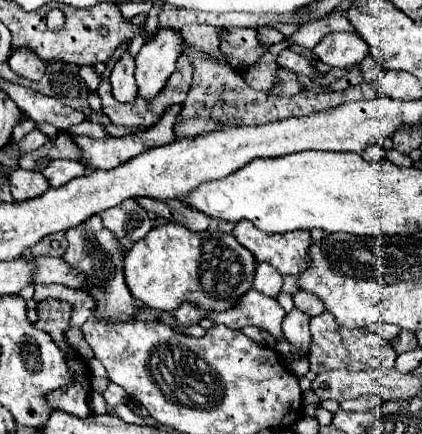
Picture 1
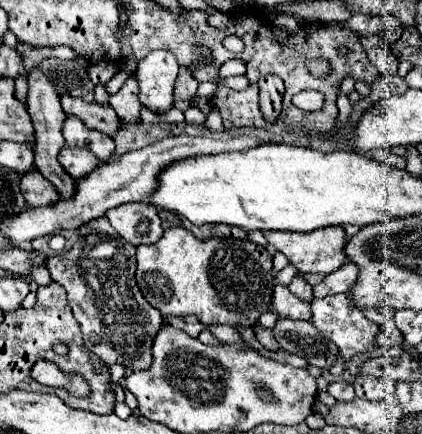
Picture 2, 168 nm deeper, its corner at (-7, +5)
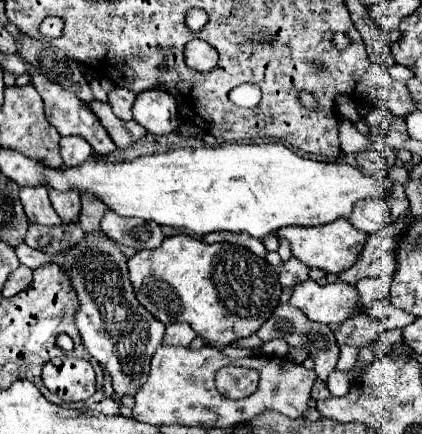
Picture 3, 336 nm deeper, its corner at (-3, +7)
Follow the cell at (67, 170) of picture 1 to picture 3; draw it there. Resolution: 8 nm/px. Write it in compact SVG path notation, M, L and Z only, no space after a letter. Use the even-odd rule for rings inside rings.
M68 136L60 140L60 154L66 166L78 166L86 162L94 152L86 140L80 140L78 136Z

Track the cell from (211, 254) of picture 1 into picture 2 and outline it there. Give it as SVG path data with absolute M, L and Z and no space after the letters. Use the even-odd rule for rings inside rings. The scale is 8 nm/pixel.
M168 228L164 236L150 246L140 246L136 252L136 282L144 298L160 310L164 316L198 316L204 326L228 324L228 326L254 326L258 318L270 310L272 304L272 256L266 248L236 238L212 238L198 240L186 228Z

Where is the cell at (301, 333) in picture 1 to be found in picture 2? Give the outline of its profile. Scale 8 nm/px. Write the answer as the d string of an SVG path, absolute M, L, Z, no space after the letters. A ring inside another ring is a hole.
M296 274L292 278L292 282L288 284L288 290L292 294L296 294L298 298L304 298L304 300L312 300L312 286L306 282L304 274Z

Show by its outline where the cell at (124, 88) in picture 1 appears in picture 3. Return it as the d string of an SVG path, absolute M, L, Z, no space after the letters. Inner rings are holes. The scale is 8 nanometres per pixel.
M116 86L110 94L108 94L108 104L112 106L114 114L120 120L132 120L132 104L134 104L134 92L122 86Z

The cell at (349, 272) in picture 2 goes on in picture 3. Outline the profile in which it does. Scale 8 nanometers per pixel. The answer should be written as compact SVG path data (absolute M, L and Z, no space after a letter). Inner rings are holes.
M400 216L394 224L374 232L368 238L364 252L354 262L354 266L338 274L338 282L356 286L356 282L362 278L392 276L392 268L396 266L394 256L392 256L392 244L396 244L396 232L400 232L400 228L404 228L404 220L406 220L406 216Z

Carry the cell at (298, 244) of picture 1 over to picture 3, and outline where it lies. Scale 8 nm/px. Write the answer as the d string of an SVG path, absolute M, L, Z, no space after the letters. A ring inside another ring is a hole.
M334 220L332 224L324 224L320 228L280 228L274 232L274 236L290 242L294 258L298 258L302 264L308 268L320 268L330 274L338 274L350 268L368 240L368 234L356 230L348 220Z

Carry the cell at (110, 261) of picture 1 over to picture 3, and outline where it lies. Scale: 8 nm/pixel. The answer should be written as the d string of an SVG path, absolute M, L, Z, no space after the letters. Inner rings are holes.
M86 232L86 236L78 244L66 248L64 252L48 254L34 250L28 244L20 244L16 246L16 256L20 264L32 270L46 264L58 264L64 270L78 296L74 322L82 336L84 348L108 370L114 390L120 396L132 396L136 388L148 378L150 358L162 342L164 324L136 300L134 288L128 278L126 256L120 246L104 232Z

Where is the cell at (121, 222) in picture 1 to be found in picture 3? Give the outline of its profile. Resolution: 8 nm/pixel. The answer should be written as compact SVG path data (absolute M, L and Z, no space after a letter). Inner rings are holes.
M106 210L100 228L106 236L116 240L118 244L130 246L134 250L158 248L164 240L164 234L156 222L140 218L124 218L114 210Z

